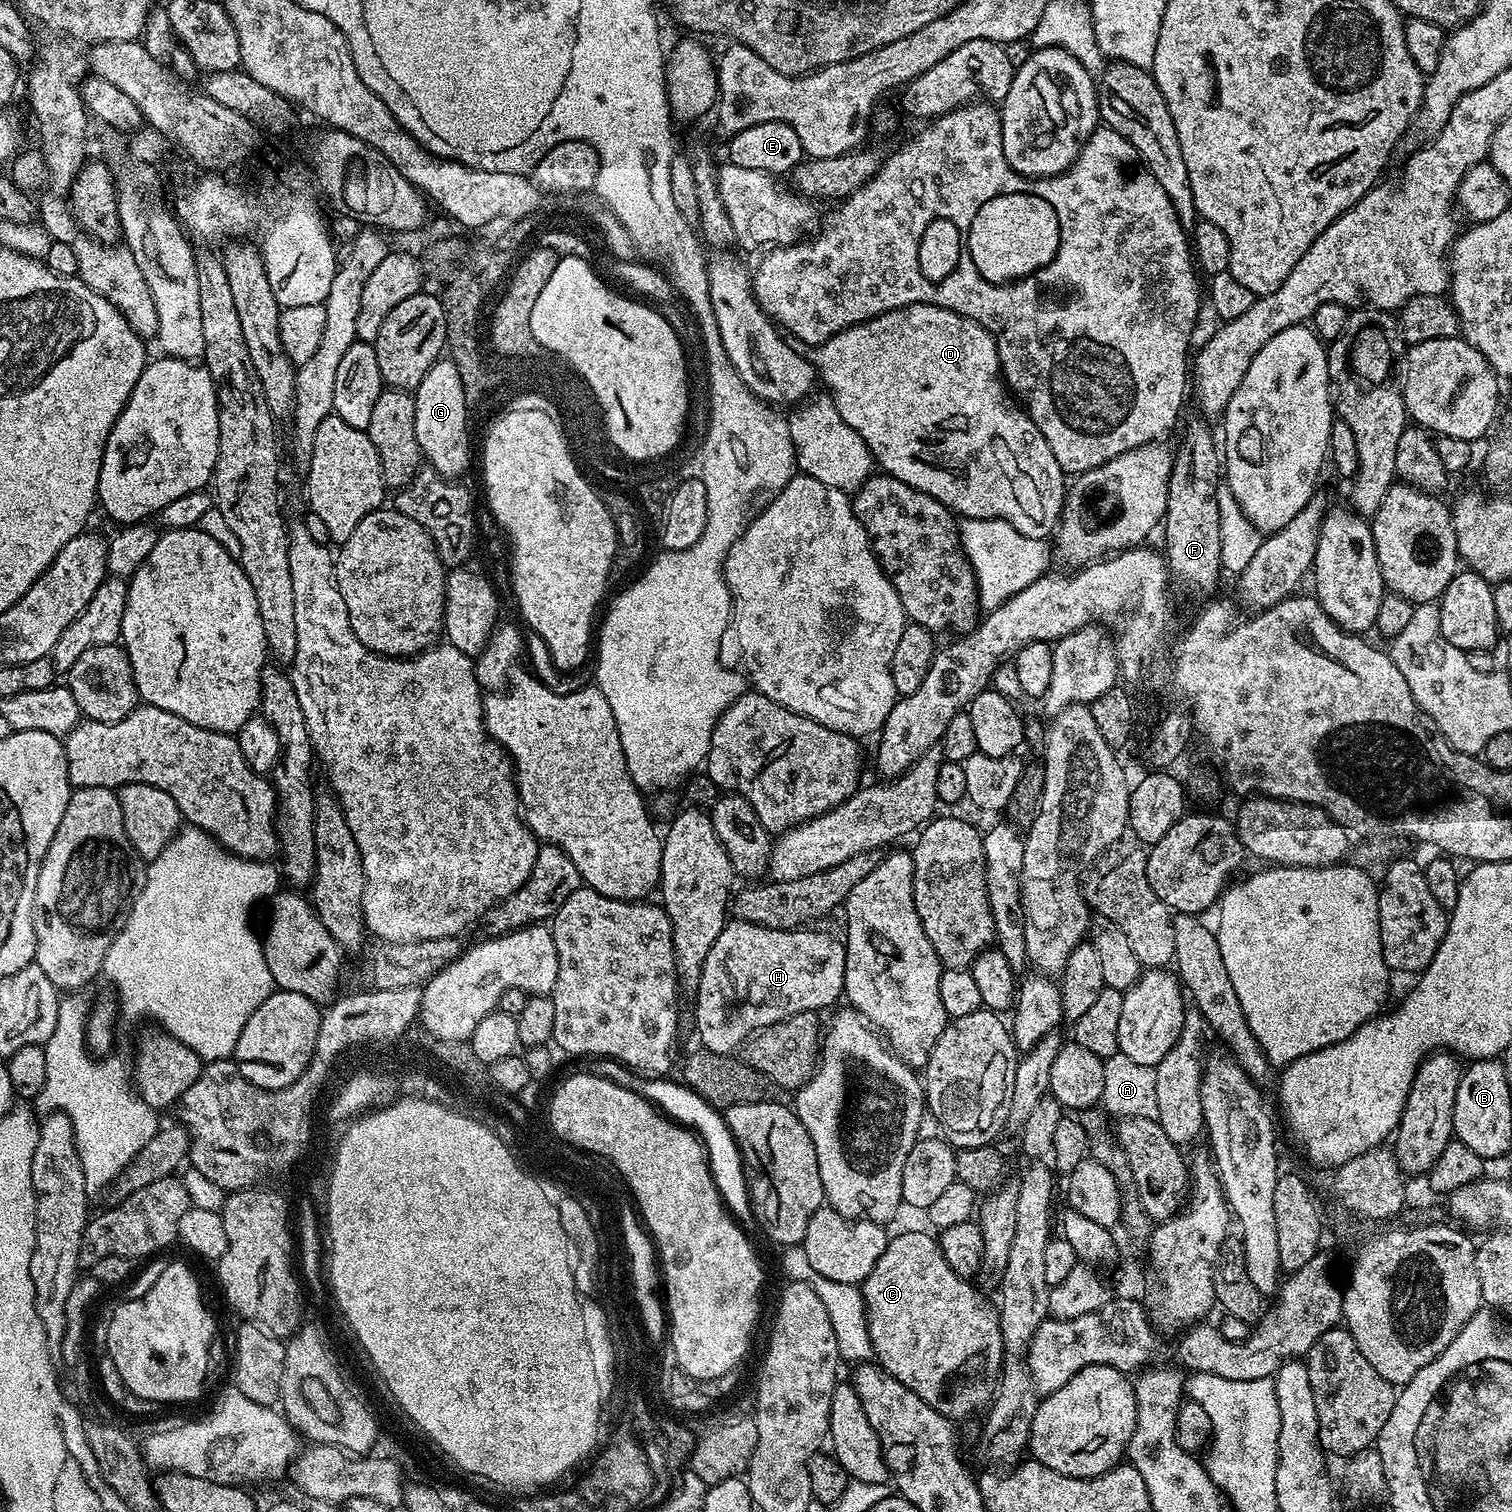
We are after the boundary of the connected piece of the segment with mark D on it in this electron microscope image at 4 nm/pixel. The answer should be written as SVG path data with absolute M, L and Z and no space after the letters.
M911 304L905 308L895 308L889 312L883 312L873 320L867 320L861 324L850 326L838 334L834 334L826 342L815 345L810 359L815 367L819 383L825 384L827 395L832 397L838 414L842 414L842 422L866 442L873 461L880 464L885 473L898 482L906 482L906 486L914 486L914 490L922 490L930 494L938 502L942 502L951 508L953 513L969 520L1005 520L1018 530L1018 534L1026 534L1026 538L1035 540L1048 540L1056 531L1060 522L1060 512L1064 509L1064 497L1066 495L1066 473L1058 466L1054 458L1054 450L1050 450L1050 442L1042 438L1042 430L1034 426L1023 407L1015 403L1007 404L1010 400L1010 392L1004 383L1000 371L1000 355L996 339L988 333L978 322L958 314L954 310L946 310L942 306L933 304Z

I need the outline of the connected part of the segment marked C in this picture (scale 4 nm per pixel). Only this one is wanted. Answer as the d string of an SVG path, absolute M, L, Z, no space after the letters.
M900 1232L889 1239L882 1258L874 1262L874 1270L864 1279L864 1309L868 1311L868 1333L875 1363L898 1378L902 1386L914 1390L922 1402L934 1406L934 1410L949 1420L959 1422L979 1408L987 1409L996 1394L1004 1361L1000 1314L993 1301L991 1304L982 1293L972 1289L971 1279L950 1270L939 1239L928 1232Z

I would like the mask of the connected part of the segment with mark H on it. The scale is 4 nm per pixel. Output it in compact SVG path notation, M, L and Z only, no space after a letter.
M735 918L725 923L722 934L718 934L714 946L710 946L710 954L706 954L700 981L694 989L696 1032L700 1035L699 1043L703 1047L712 1052L735 1053L749 1036L760 1029L774 1022L782 1022L794 1014L816 1012L820 1008L831 1009L831 1004L844 996L844 940L828 932L808 931L812 930L767 928Z

